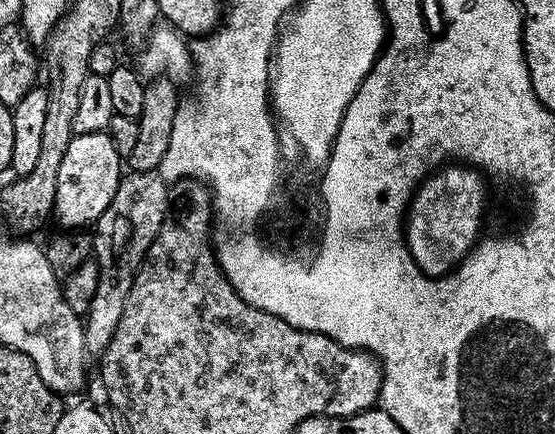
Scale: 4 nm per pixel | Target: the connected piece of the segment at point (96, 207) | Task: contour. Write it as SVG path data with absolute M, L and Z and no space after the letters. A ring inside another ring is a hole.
M99 130L72 137L70 148L66 148L66 156L62 156L62 165L58 167L58 192L52 209L54 222L60 225L57 227L88 228L95 224L102 212L106 212L110 200L114 200L121 177L122 159L107 132Z

